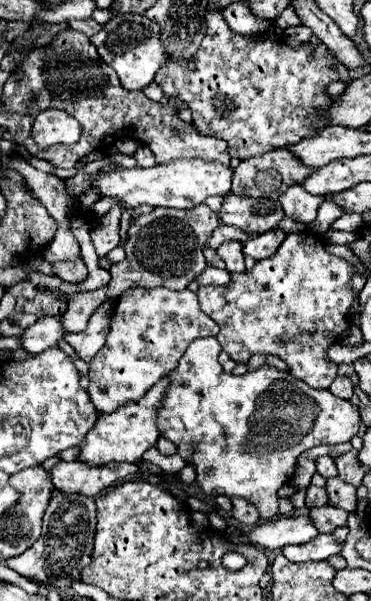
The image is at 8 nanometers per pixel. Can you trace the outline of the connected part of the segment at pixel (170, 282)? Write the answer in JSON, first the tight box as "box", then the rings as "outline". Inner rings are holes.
{"box":[60,205,218,331],"outline":[[[198,205],[192,209],[154,209],[148,215],[140,215],[128,229],[130,239],[126,241],[126,259],[120,263],[114,263],[110,267],[112,281],[108,287],[102,287],[92,293],[76,293],[76,295],[60,295],[68,299],[68,311],[62,315],[64,327],[74,331],[84,331],[88,325],[90,315],[96,311],[100,303],[106,299],[118,297],[130,287],[166,287],[166,289],[186,289],[186,285],[206,267],[202,245],[212,235],[212,231],[218,227],[218,215],[214,215],[208,205]]]}

